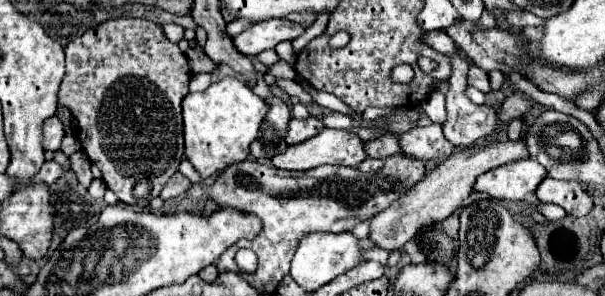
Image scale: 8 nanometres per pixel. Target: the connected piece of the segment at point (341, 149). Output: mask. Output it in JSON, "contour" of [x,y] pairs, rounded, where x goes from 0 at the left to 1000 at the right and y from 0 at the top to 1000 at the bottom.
{"contour":[[[539,436],[532,449],[526,449],[522,463],[516,463],[512,476],[493,483],[486,497],[476,497],[469,517],[456,524],[450,537],[450,557],[460,571],[476,571],[476,578],[506,578],[526,557],[572,557],[572,564],[592,564],[602,537],[605,537],[605,503],[602,503],[602,476],[572,436]]]}

